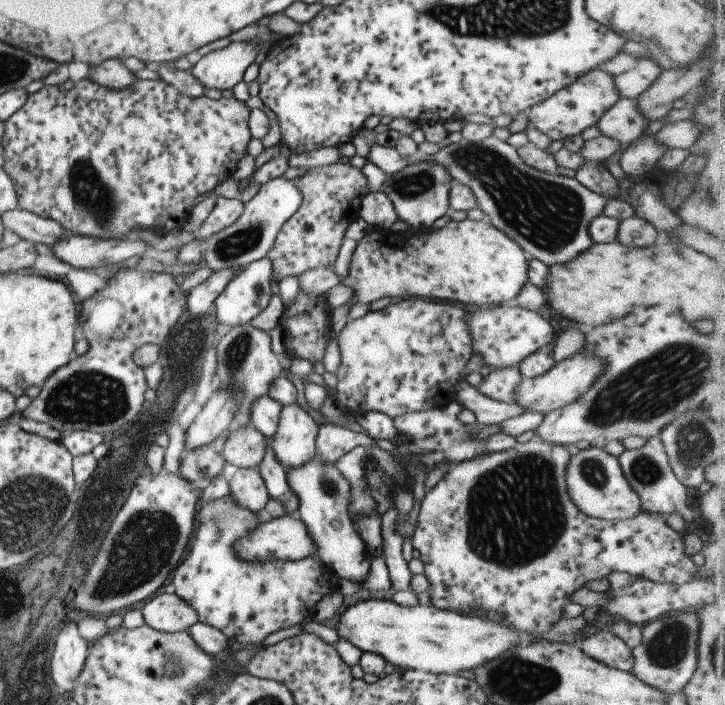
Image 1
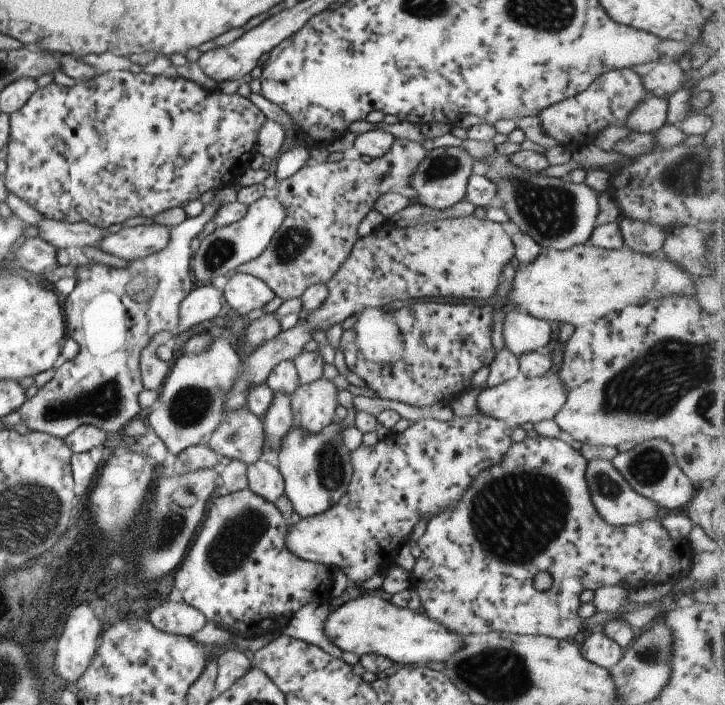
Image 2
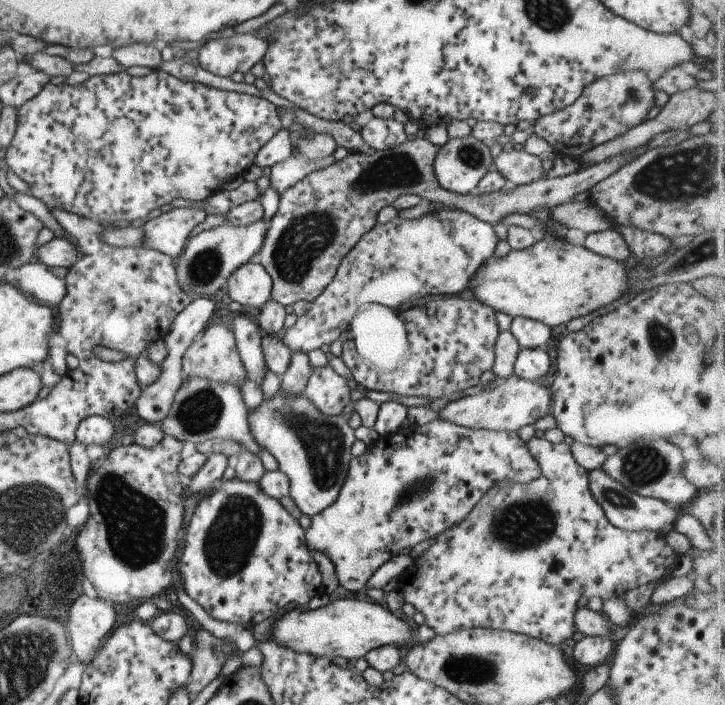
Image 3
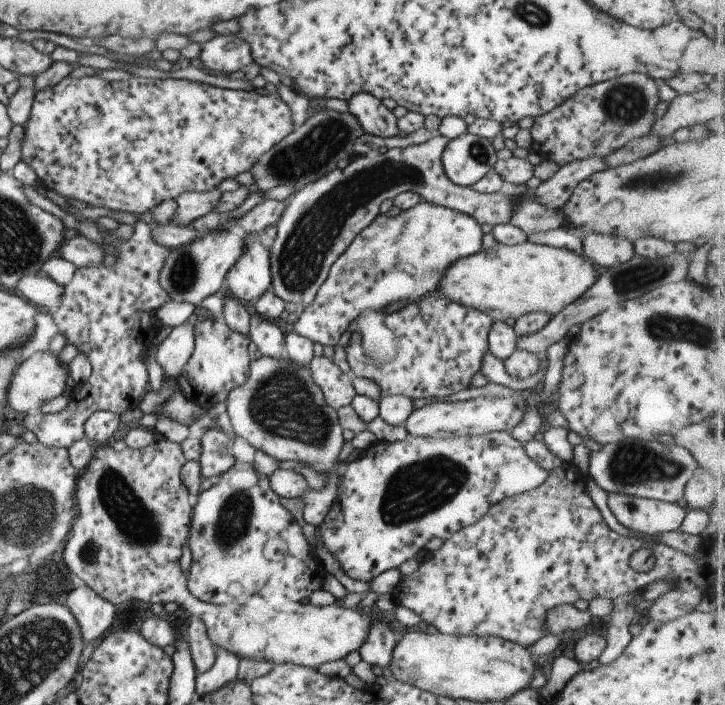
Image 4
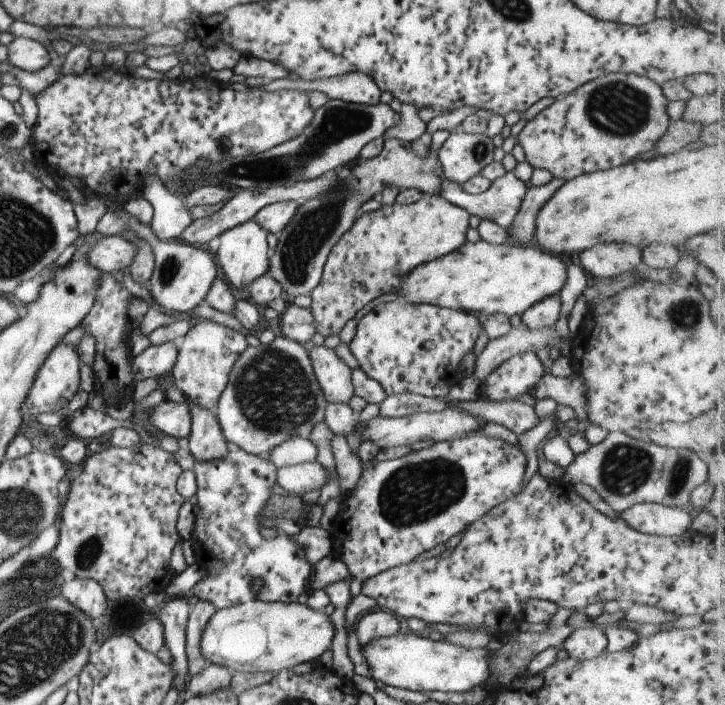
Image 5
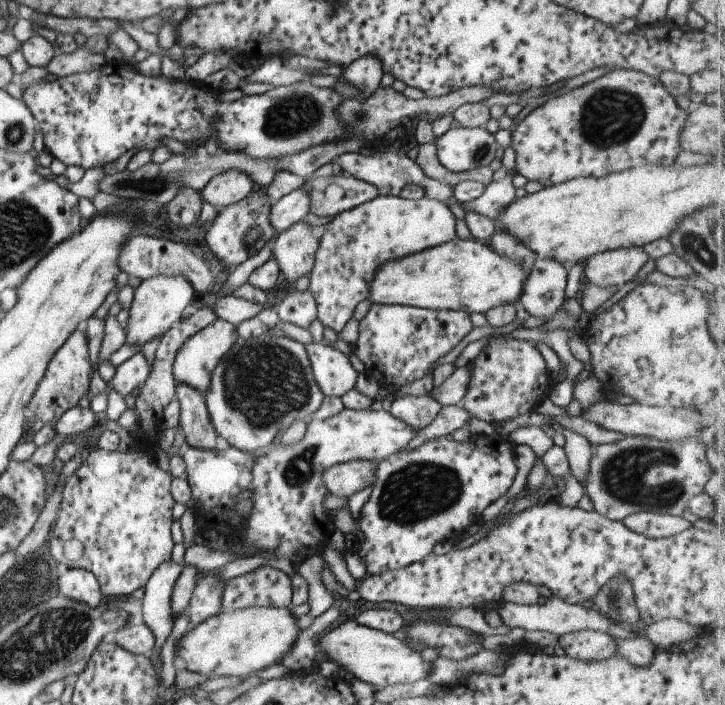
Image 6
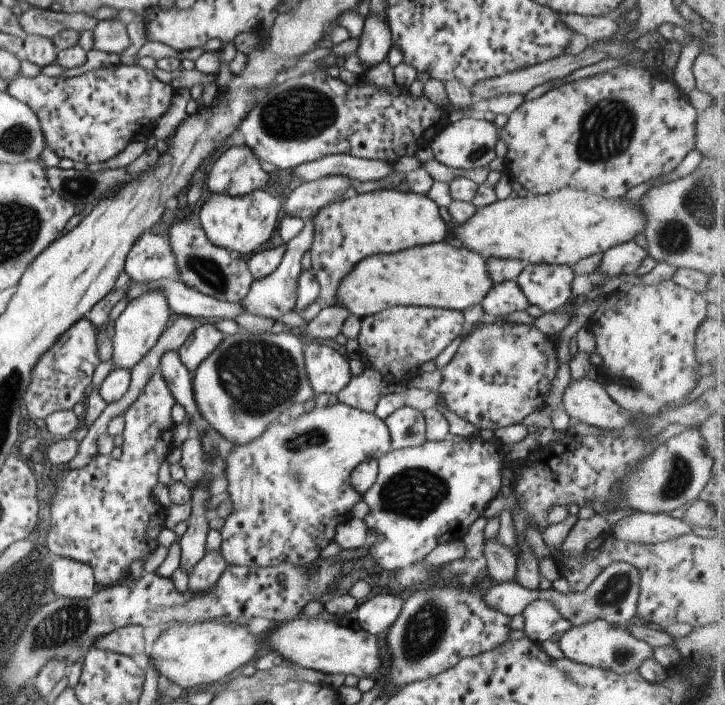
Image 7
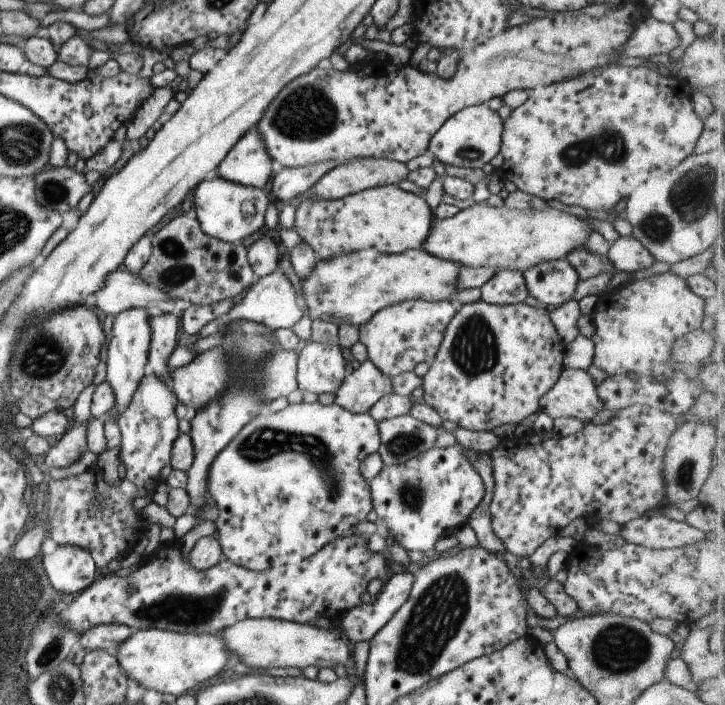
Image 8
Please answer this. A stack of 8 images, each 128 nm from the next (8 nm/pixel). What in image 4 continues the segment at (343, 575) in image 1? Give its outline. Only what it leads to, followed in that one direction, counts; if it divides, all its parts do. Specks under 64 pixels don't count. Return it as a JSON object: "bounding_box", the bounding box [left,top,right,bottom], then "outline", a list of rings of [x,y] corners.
{"bounding_box":[224,357,345,528],"outline":[[[251,357],[245,382],[230,390],[224,402],[234,436],[243,438],[255,450],[281,462],[301,460],[315,471],[327,470],[329,481],[325,488],[317,492],[305,488],[299,496],[303,501],[303,520],[317,528],[336,500],[337,475],[343,469],[335,466],[335,457],[345,441],[341,437],[343,430],[337,424],[336,410],[325,404],[322,392],[311,378],[308,364],[293,362],[289,357]]]}

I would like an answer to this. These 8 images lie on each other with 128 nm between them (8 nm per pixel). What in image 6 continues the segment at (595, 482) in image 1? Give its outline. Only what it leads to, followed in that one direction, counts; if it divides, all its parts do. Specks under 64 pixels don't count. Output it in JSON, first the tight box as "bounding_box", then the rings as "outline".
{"bounding_box":[620,512,695,539],"outline":[[[636,512],[620,520],[627,530],[649,537],[660,539],[678,535],[680,532],[693,526],[695,522],[689,522],[681,516],[671,516],[658,512]]]}

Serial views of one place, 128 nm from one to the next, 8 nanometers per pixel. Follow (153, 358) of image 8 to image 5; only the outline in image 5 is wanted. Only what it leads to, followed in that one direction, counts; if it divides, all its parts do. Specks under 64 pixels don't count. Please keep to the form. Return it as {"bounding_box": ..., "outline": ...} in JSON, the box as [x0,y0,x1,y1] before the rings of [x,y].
{"bounding_box":[186,400,227,461],"outline":[[[186,400],[190,416],[190,431],[186,437],[188,451],[195,461],[212,461],[227,454],[221,429],[214,410],[201,408]]]}

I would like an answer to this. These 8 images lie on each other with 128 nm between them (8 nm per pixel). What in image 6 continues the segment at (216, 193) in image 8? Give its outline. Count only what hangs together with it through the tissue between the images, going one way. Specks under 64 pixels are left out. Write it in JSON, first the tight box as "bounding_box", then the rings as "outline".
{"bounding_box":[205,188,274,270],"outline":[[[255,188],[239,202],[221,207],[214,221],[209,223],[206,229],[205,242],[211,252],[218,258],[219,262],[227,264],[232,270],[239,263],[253,256],[269,240],[274,228],[268,221],[268,214],[273,201],[267,196],[264,190]]]}

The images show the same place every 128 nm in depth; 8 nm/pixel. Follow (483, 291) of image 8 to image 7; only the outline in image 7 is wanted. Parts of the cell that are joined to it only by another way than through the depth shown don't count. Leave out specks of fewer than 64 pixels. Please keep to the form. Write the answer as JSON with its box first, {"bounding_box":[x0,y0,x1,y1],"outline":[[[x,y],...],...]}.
{"bounding_box":[480,280,530,319],"outline":[[[510,280],[495,283],[489,292],[482,296],[480,304],[483,312],[495,319],[511,312],[523,312],[530,305],[519,285]]]}

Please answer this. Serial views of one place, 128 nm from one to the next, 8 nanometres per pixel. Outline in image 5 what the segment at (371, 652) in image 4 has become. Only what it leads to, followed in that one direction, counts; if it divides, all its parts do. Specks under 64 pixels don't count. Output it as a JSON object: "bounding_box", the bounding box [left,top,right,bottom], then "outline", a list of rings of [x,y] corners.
{"bounding_box":[357,610,403,648],"outline":[[[368,610],[358,617],[357,633],[359,648],[364,647],[371,639],[390,637],[403,630],[400,620],[383,610]]]}

